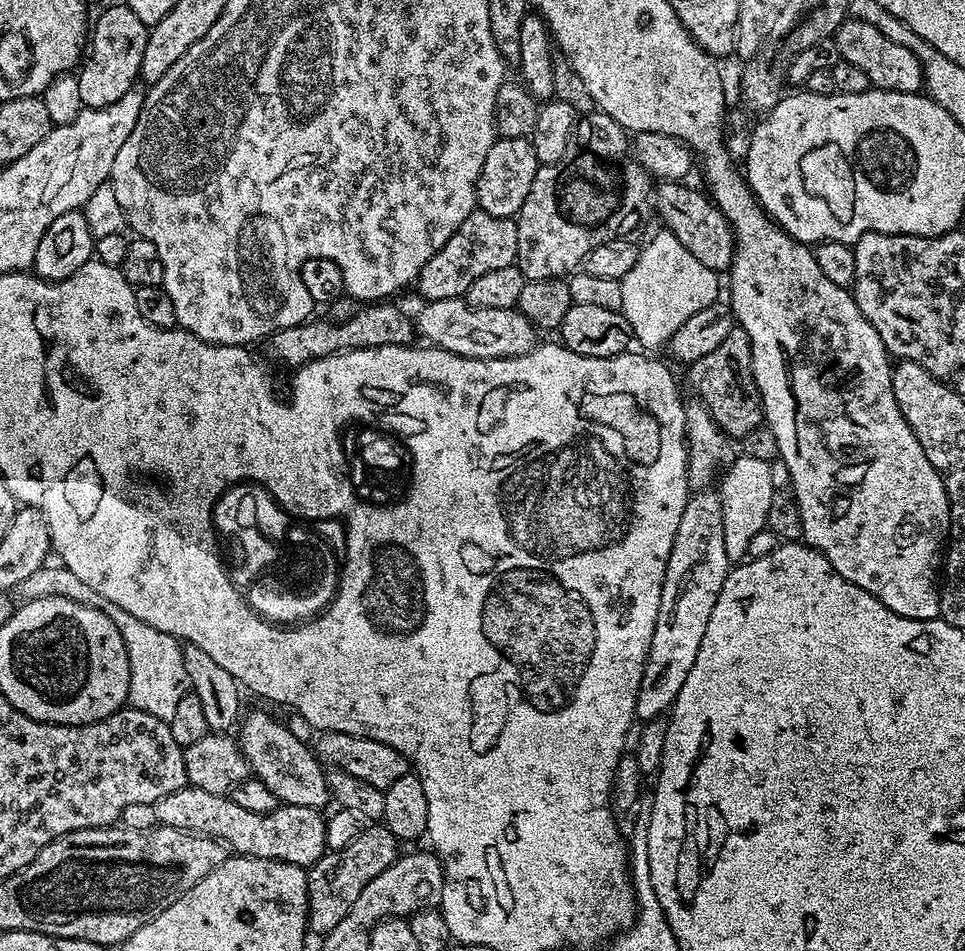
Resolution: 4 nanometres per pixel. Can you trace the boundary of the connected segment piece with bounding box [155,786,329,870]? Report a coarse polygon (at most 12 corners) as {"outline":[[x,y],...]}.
{"outline":[[185,786],[158,825],[213,836],[235,855],[305,870],[329,847],[325,813],[270,814]]}

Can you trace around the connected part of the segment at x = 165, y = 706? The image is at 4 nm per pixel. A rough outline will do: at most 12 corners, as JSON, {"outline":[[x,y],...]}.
{"outline":[[56,562],[20,584],[24,602],[70,598],[118,626],[127,703],[174,718],[190,688],[181,641],[126,614]]}

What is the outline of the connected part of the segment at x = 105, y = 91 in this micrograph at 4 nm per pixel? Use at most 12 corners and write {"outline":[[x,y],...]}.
{"outline":[[112,4],[95,17],[78,68],[85,108],[140,80],[149,25]]}

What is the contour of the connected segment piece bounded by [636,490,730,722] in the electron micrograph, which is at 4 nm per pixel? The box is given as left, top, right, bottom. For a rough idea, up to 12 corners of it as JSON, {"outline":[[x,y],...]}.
{"outline":[[693,491],[666,562],[636,720],[678,698],[730,561],[719,491]]}

